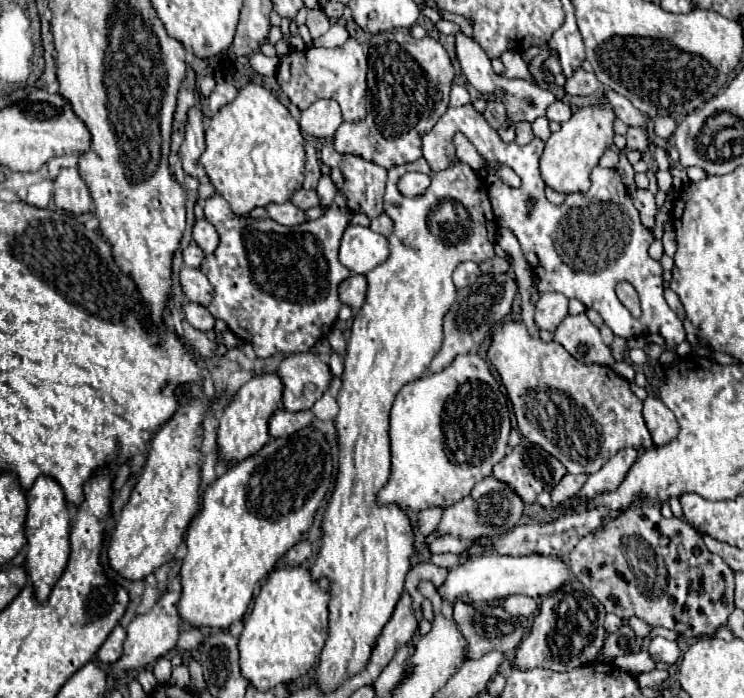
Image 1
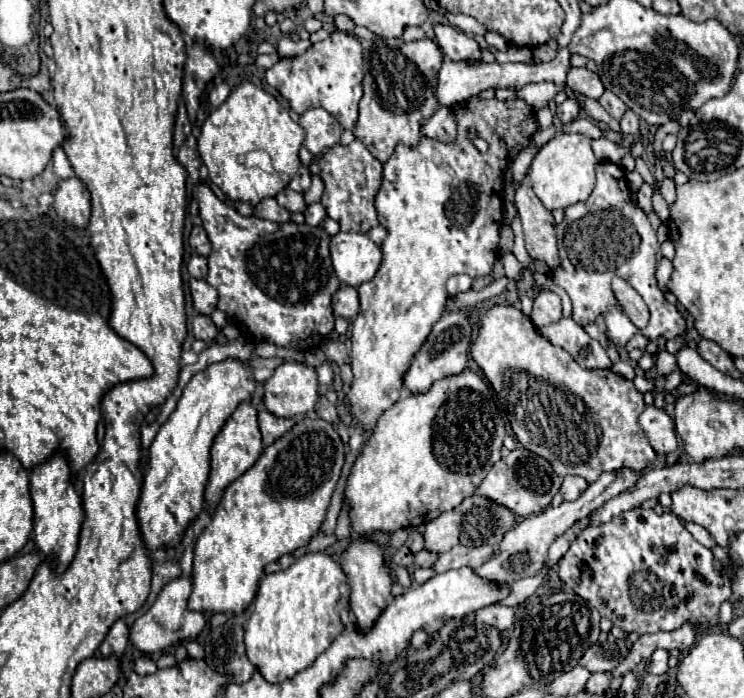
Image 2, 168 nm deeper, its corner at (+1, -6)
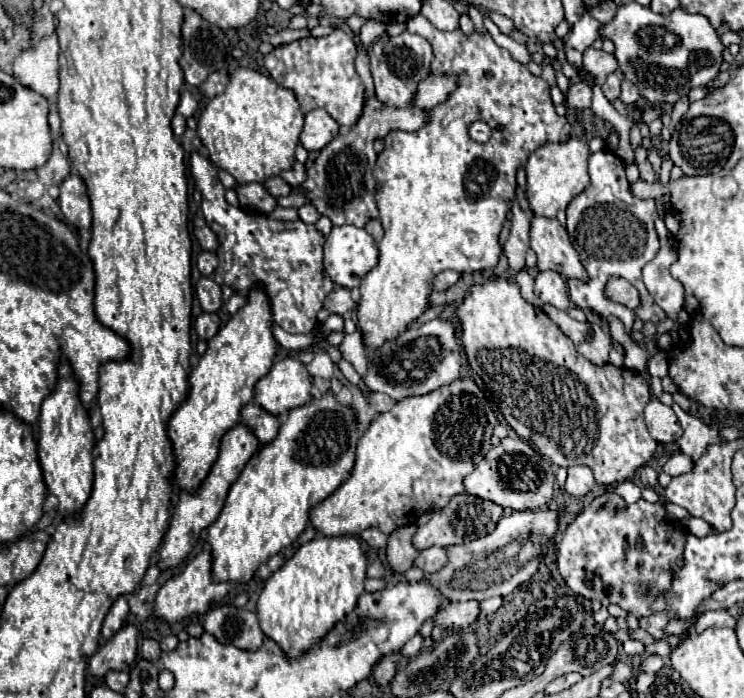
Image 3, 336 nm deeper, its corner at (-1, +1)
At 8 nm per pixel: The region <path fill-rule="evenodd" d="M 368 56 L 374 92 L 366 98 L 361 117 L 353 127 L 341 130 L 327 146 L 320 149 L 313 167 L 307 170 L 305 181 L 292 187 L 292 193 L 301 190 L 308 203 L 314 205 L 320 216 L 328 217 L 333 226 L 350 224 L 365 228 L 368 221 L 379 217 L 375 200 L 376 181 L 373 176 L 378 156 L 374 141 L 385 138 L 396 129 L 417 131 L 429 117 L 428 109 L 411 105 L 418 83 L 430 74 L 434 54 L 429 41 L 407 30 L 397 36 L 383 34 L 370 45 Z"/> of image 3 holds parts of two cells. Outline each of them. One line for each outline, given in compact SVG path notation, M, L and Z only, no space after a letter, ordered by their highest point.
M404 30L397 36L383 34L370 45L370 72L374 79L374 94L384 105L408 107L415 95L418 83L429 77L434 57L433 48L421 35Z
M373 93L371 97L366 98L362 115L357 123L349 130L341 130L327 146L320 149L313 167L307 170L307 178L301 185L292 187L292 193L301 190L308 203L314 205L320 216L328 217L333 226L350 224L365 228L368 221L379 217L375 200L376 181L373 176L378 156L374 149L374 141L385 138L396 129L417 131L425 125L428 117L428 109L419 109L413 105L408 107L384 105Z

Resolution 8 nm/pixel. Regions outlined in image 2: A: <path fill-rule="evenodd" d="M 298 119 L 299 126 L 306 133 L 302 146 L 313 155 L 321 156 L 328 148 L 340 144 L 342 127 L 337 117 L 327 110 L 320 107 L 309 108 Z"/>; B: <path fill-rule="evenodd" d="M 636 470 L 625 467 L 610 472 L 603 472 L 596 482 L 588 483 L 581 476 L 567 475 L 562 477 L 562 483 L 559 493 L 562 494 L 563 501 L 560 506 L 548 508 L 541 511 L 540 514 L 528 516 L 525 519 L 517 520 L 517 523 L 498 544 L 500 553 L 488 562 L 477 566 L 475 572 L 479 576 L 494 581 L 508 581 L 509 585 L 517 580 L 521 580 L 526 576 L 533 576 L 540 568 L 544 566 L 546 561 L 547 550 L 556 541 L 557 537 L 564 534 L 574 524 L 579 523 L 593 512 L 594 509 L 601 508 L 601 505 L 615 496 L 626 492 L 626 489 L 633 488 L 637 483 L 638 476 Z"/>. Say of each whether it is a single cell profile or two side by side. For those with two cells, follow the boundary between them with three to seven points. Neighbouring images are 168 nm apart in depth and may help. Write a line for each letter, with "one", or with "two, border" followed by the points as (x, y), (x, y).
A: one
B: two, border (589, 483), (575, 499), (564, 501)

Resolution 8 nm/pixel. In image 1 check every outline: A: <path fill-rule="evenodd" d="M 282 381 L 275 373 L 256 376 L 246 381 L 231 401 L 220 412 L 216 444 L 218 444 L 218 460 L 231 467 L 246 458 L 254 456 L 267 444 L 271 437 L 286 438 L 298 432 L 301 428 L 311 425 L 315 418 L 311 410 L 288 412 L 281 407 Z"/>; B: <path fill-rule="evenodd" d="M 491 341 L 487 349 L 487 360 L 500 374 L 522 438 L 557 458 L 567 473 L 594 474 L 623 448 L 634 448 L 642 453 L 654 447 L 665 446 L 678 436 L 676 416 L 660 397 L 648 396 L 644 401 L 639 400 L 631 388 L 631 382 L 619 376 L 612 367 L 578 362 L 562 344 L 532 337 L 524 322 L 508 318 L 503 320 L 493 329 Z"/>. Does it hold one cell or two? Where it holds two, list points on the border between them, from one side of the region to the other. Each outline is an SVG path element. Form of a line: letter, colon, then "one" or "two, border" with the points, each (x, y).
A: two, border (281, 408), (276, 409), (269, 416), (267, 428), (271, 436)
B: two, border (643, 401), (643, 421), (655, 446)

